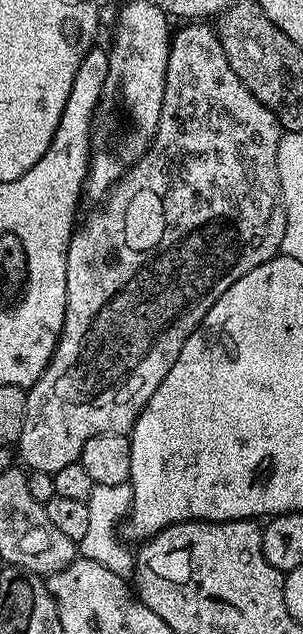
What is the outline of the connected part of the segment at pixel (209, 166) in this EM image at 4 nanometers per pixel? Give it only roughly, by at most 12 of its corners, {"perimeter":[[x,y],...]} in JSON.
{"perimeter":[[208,22],[73,231],[34,472],[131,433],[286,236],[278,118]]}

